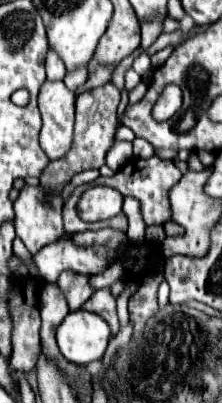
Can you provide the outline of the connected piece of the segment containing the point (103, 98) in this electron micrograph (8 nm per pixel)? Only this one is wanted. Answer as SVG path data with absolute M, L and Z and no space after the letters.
M106 83L76 97L76 123L74 123L72 149L68 151L68 157L60 157L60 161L50 161L50 165L44 167L40 183L46 189L56 189L60 185L66 185L72 179L72 175L86 169L100 169L106 163L106 153L114 145L114 131L118 127L118 117L116 117L118 103L120 103L120 91L112 83Z

